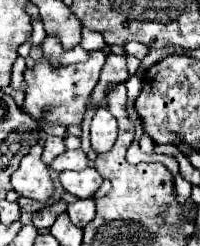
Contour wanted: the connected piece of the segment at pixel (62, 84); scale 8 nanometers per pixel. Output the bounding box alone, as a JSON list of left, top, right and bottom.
[21,50,105,126]

